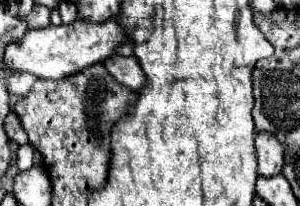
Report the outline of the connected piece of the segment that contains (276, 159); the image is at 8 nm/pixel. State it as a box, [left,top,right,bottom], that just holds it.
[255,133,283,177]

